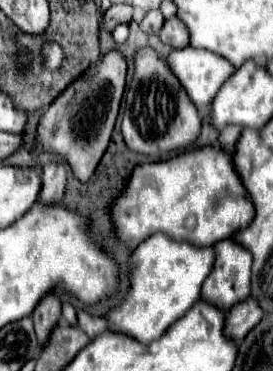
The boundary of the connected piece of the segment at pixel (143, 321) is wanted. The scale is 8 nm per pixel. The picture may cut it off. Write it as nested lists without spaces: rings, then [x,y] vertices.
[[[164,233],[148,237],[132,255],[132,287],[124,303],[108,313],[112,331],[128,333],[148,345],[158,339],[200,299],[200,289],[214,265],[214,247],[196,247],[188,241],[174,241]]]

